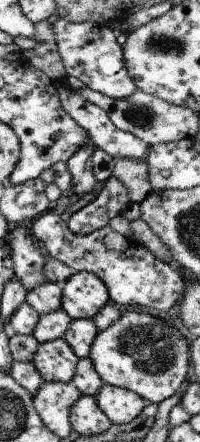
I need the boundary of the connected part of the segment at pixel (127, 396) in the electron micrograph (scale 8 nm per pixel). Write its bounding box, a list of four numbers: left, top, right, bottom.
[94,384,145,425]

